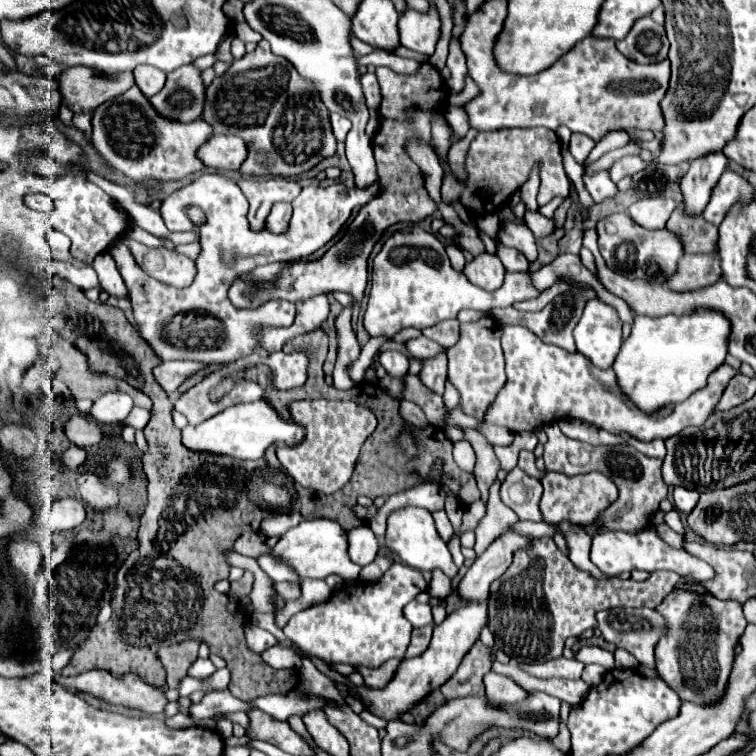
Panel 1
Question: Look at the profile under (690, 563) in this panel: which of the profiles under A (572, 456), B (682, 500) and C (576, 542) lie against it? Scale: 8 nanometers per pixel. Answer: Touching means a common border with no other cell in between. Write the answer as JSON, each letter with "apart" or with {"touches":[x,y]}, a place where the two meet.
{"A":{"touches":[624,531]},"B":"apart","C":{"touches":[593,563]}}

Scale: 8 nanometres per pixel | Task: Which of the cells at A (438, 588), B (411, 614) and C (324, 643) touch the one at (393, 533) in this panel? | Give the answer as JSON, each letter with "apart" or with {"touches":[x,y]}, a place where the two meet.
{"A":{"touches":[441,570]},"B":"apart","C":{"touches":[408,566]}}

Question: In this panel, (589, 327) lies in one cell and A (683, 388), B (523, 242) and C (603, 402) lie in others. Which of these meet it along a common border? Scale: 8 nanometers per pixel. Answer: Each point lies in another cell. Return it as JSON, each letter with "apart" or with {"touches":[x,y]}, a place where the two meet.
{"A":{"touches":[617,353]},"B":"apart","C":{"touches":[591,361]}}

